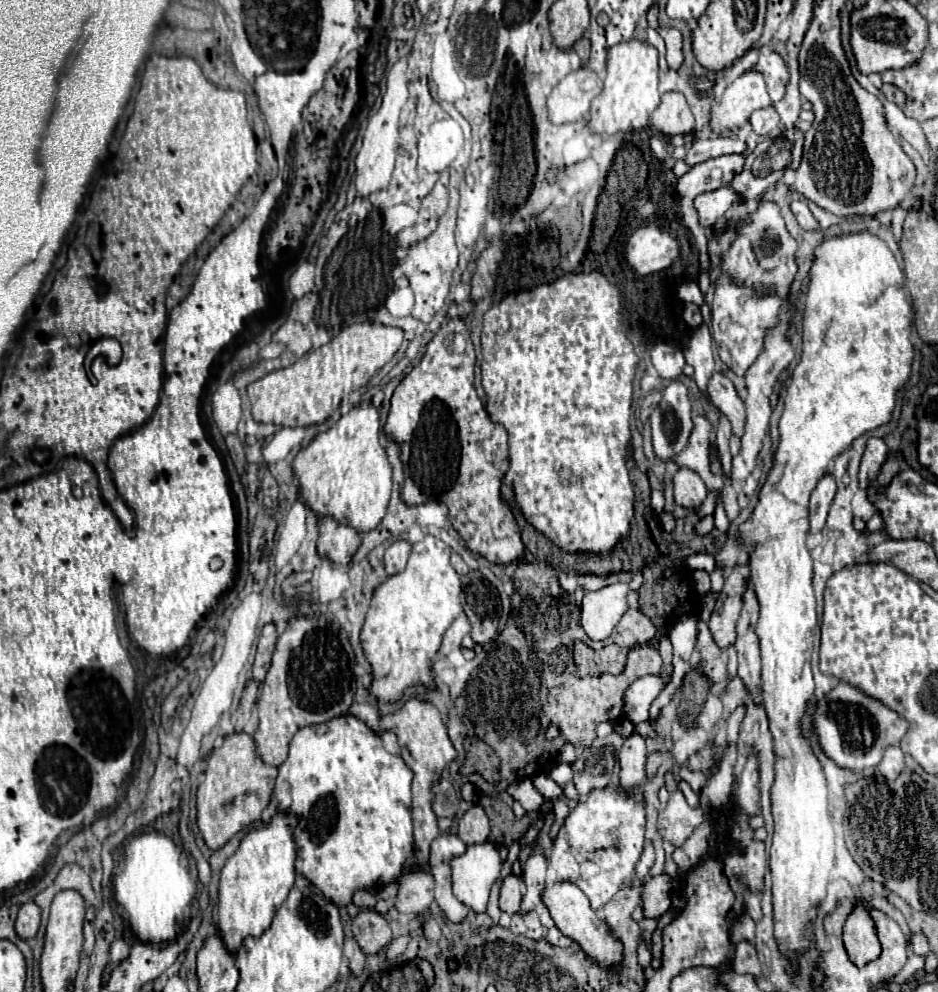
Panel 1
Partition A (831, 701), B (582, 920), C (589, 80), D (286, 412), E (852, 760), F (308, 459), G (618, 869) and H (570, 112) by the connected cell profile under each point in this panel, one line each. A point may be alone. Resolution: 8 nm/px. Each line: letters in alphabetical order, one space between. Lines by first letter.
A E
B
C H
D
F
G

